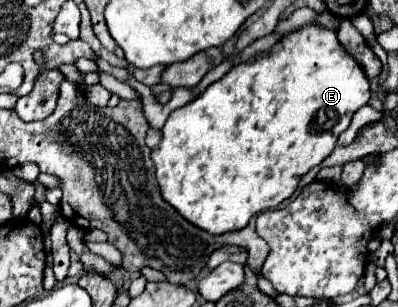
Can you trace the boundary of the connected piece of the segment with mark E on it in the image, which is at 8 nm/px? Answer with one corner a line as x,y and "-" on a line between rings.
316,25
294,31
256,61
232,67
200,97
170,113
160,129
162,141
152,151
160,193
186,221
212,235
244,229
252,215
278,207
292,197
302,175
332,153
338,135
348,129
352,115
368,99
368,77
338,43
336,31

